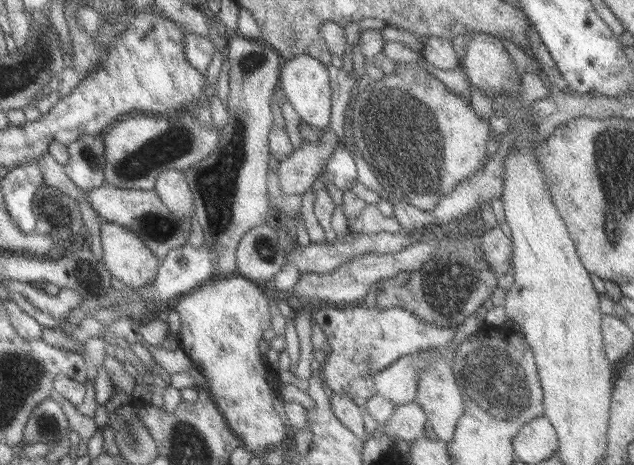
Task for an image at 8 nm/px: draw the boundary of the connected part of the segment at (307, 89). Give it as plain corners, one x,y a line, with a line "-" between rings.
295,55
281,61
278,81
285,101
290,104
302,122
322,131
327,127
331,106
331,89
326,65
309,55

